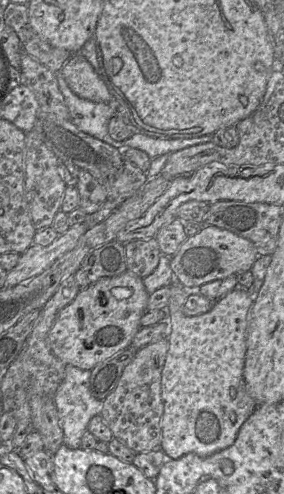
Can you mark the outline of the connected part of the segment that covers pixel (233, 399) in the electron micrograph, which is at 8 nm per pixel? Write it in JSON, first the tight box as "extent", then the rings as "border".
{"extent":[161,283,258,459],"border":[[[178,283],[172,284],[171,287],[172,296],[167,306],[170,334],[161,373],[163,402],[161,450],[166,459],[178,459],[188,453],[207,457],[231,446],[243,423],[258,406],[249,394],[243,376],[249,313],[254,303],[254,295],[244,288],[236,288],[215,301],[210,311],[188,317],[183,314],[182,308],[190,291]]]}

